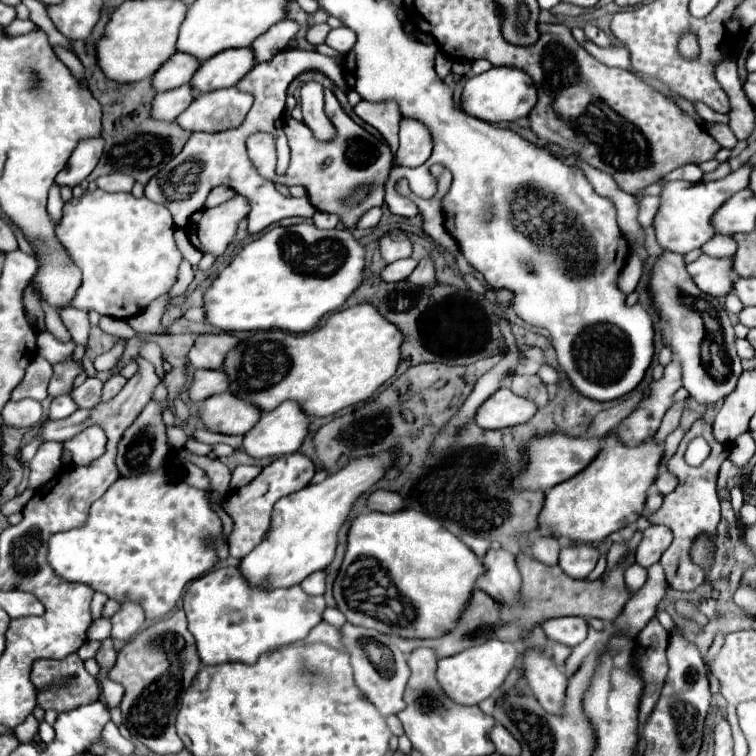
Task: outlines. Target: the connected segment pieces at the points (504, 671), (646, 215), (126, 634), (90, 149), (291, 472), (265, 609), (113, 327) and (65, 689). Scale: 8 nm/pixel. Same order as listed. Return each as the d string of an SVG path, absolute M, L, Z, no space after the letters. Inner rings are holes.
M488 640L484 646L472 646L472 650L464 650L460 654L454 654L452 658L442 658L438 662L438 682L444 688L444 692L458 704L480 704L488 696L492 696L506 680L510 670L516 666L516 658L520 652L512 642L500 642L500 640Z
M644 196L640 200L640 224L652 226L658 208L660 208L660 196Z
M124 602L122 610L112 616L112 638L128 642L144 626L144 612L132 602Z
M100 136L84 138L72 152L64 170L56 176L56 182L60 186L78 186L96 168L96 162L100 160L102 152L104 152L104 140Z
M294 452L272 460L268 466L262 468L262 472L250 484L232 492L226 498L226 512L234 520L234 532L230 536L230 556L242 560L254 546L258 546L258 542L264 538L264 534L270 528L270 516L276 500L308 486L314 472L316 472L314 462L308 456Z
M238 566L216 568L200 576L188 586L182 602L188 616L188 630L196 638L198 654L206 666L222 662L254 664L260 654L272 648L300 642L322 620L326 608L324 596L308 596L300 586L252 586Z
M102 316L98 326L104 332L114 334L114 336L120 336L120 338L132 338L132 336L136 336L136 332L124 320L116 320L116 318L110 318L110 316Z
M70 654L62 660L36 660L32 668L32 684L38 690L38 704L50 704L60 712L68 712L76 706L100 700L100 684L86 672L84 662L78 658L78 654Z

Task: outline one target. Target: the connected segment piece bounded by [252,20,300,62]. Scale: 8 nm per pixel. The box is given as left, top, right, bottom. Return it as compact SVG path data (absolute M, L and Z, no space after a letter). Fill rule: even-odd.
M282 20L278 24L274 24L268 32L258 36L252 44L252 50L256 54L256 62L268 62L274 54L278 54L280 50L286 50L290 40L298 34L298 30L300 30L298 22Z

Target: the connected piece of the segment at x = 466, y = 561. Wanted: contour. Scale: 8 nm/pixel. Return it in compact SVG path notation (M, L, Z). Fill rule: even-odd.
M410 507L392 514L366 512L354 518L342 572L360 556L376 558L400 594L416 608L416 620L400 628L400 636L404 638L436 638L452 630L456 618L464 614L468 598L472 598L476 578L484 574L482 560L452 532L444 530L440 520Z

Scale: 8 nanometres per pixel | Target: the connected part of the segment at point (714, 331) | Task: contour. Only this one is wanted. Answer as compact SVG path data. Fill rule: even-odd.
M666 252L652 268L650 290L662 316L662 344L672 350L672 358L682 364L682 382L688 394L700 404L714 404L726 398L742 374L742 364L734 346L730 318L714 296L704 294L686 272L682 254Z

